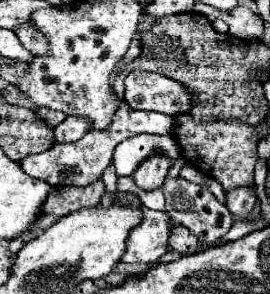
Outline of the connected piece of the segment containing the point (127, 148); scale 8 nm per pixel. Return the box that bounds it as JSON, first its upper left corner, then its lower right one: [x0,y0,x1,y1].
[112,134,181,176]

